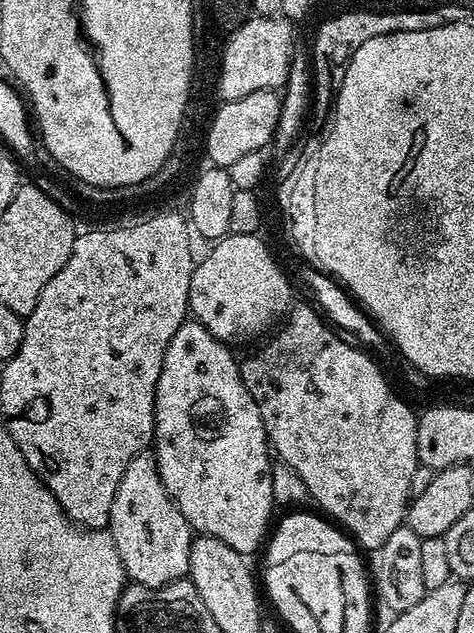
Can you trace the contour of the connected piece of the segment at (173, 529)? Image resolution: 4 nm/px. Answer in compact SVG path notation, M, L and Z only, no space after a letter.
M153 453L136 455L128 468L124 468L120 488L116 488L116 496L112 500L108 529L131 583L160 588L189 575L192 531L180 508L176 508L168 496L154 467Z

